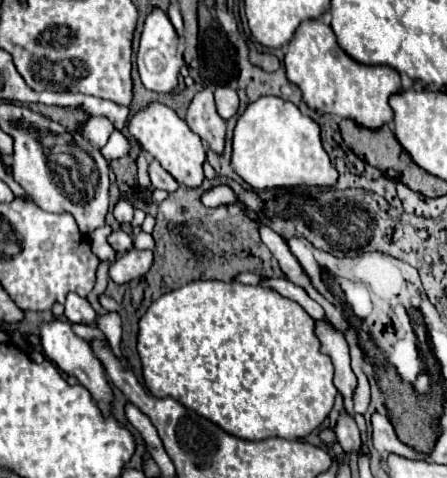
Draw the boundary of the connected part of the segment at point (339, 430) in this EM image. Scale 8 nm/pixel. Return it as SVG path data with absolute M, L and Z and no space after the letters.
M341 411L339 421L335 425L335 435L339 445L343 447L345 453L357 453L361 447L361 437L359 437L359 429L353 417L345 415L345 411Z

